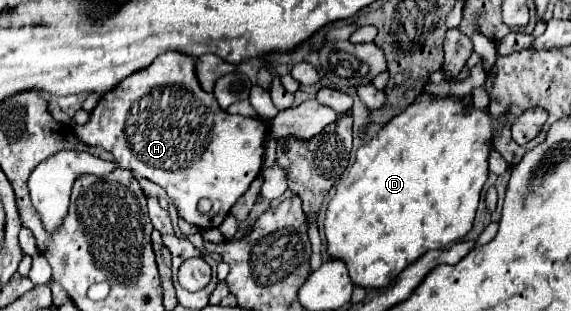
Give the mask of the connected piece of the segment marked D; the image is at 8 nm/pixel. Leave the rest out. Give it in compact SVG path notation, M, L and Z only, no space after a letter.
M422 92L406 110L382 126L376 138L358 148L350 182L344 182L342 190L336 190L324 220L328 252L332 258L346 262L356 286L388 286L406 266L416 262L428 250L454 244L470 232L482 186L488 180L492 138L502 130L508 116L510 112L506 110L500 118L496 118L488 114L488 108L480 110L474 102L466 102L466 98L460 96L436 96Z

